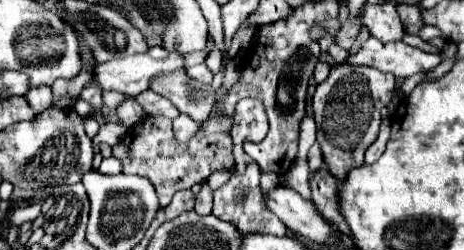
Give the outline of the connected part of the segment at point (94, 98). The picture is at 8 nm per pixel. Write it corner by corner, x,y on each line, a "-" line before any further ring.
87,85
83,89
83,93
81,93
81,99
91,105
91,113
87,115
87,119
95,117
97,109
101,109
101,105
103,105
103,101
101,101
101,89
97,89
97,85

